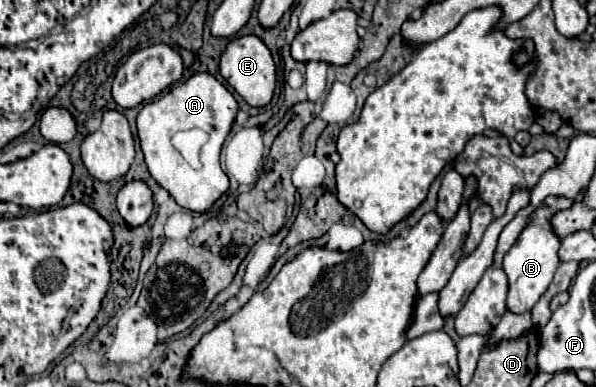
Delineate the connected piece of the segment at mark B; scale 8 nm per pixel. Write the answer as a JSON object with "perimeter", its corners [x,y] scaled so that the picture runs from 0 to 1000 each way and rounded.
{"perimeter":[[[923,504],[913,514],[909,535],[903,535],[889,566],[886,566],[886,581],[876,592],[869,623],[856,638],[856,649],[846,659],[846,700],[852,711],[852,726],[856,726],[856,752],[852,752],[852,804],[859,809],[879,809],[879,804],[889,804],[896,793],[896,783],[916,757],[926,716],[930,716],[930,700],[936,695],[940,685],[940,669],[936,669],[936,643],[940,643],[940,612],[933,607],[933,597],[926,592],[926,561],[936,550],[936,545],[950,545],[963,530],[963,514],[953,514],[953,509],[936,509],[936,504]]]}

